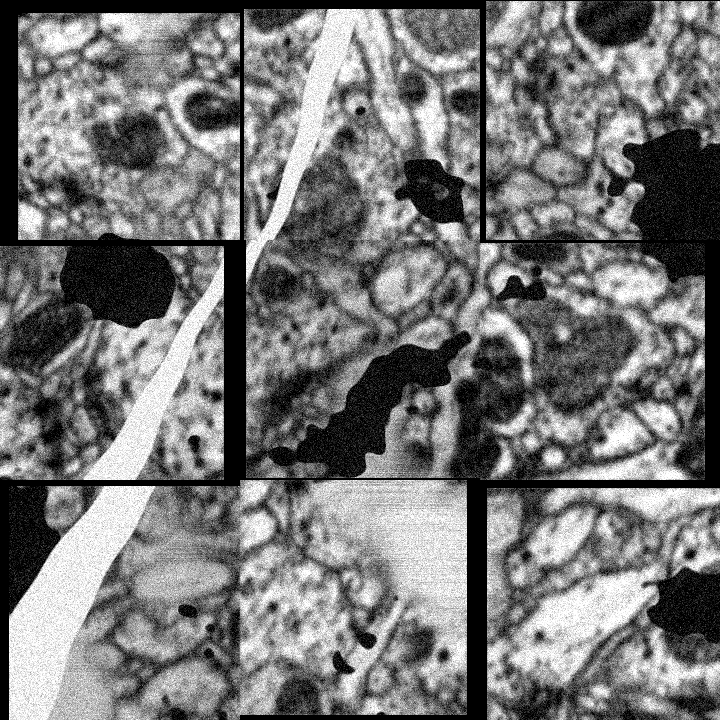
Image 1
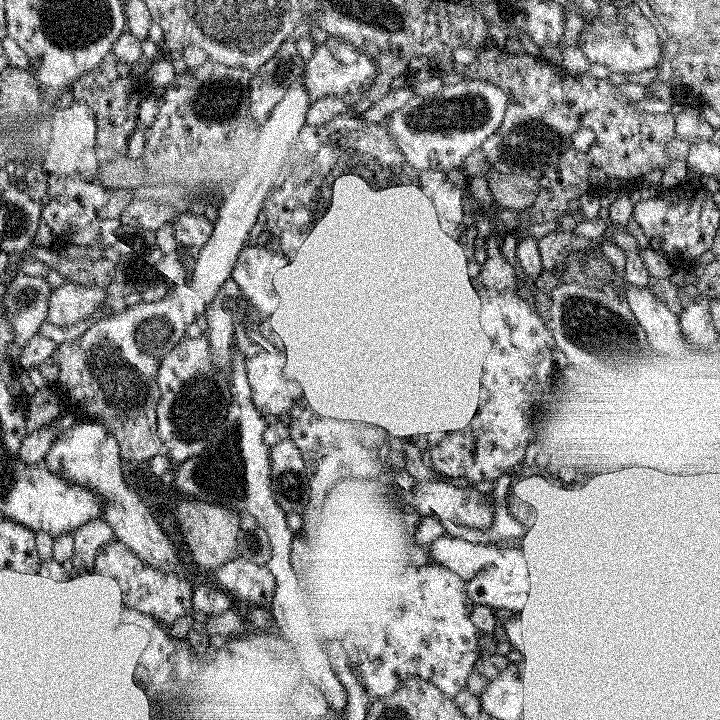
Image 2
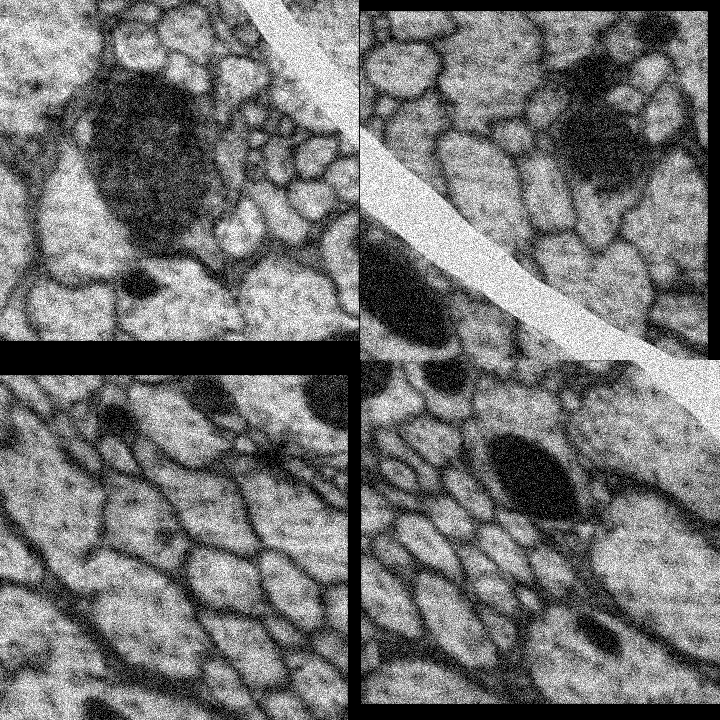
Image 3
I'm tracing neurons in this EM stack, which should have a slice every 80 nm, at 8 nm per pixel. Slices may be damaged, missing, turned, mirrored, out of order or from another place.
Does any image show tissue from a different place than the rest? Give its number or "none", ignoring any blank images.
3

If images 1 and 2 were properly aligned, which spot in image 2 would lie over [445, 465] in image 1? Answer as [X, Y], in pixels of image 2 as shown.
[264, 492]

